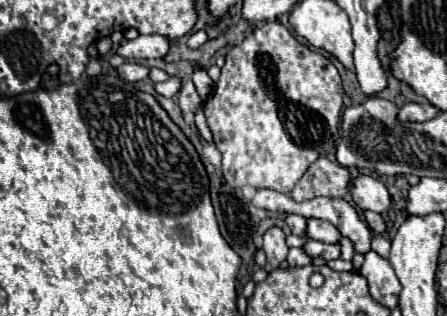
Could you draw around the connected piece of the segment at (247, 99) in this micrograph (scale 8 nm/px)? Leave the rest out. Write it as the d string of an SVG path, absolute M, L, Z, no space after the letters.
M268 22L260 28L256 28L248 38L244 38L242 44L232 46L230 52L226 54L226 64L222 66L222 74L216 82L216 92L206 100L204 104L204 114L206 114L206 122L208 128L212 132L212 140L216 144L216 148L222 152L222 174L224 180L232 186L232 188L242 188L246 184L254 186L254 188L270 188L282 194L290 194L292 188L296 186L296 182L302 178L302 174L306 172L306 168L320 156L326 156L334 150L334 146L340 140L340 112L342 112L342 98L344 98L344 90L342 90L342 82L340 82L340 74L336 70L336 66L322 54L322 52L314 52L308 46L300 44L280 22Z

